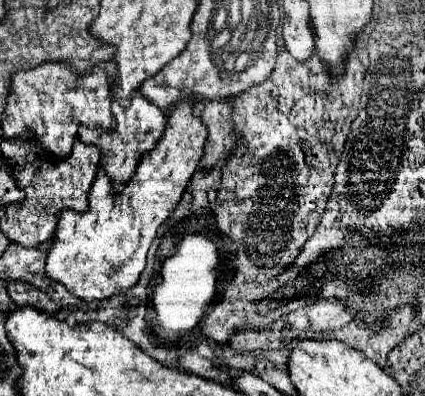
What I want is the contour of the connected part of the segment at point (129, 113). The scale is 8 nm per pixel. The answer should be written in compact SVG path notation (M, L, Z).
M140 92L134 94L132 104L128 108L122 108L116 100L112 102L112 116L116 118L116 130L102 130L102 128L80 128L78 130L78 140L84 144L98 146L102 152L100 166L106 168L106 174L114 180L114 192L122 192L122 184L134 176L134 168L138 166L138 160L142 158L144 152L154 148L164 132L166 126L166 116L162 118L160 108L150 104Z

